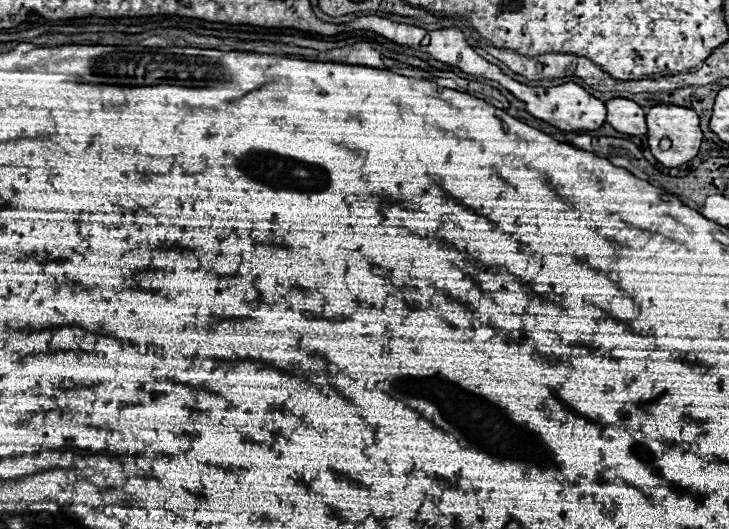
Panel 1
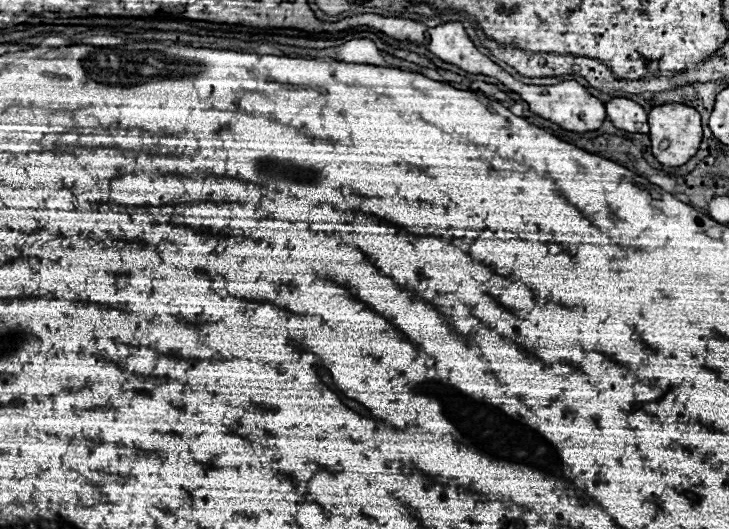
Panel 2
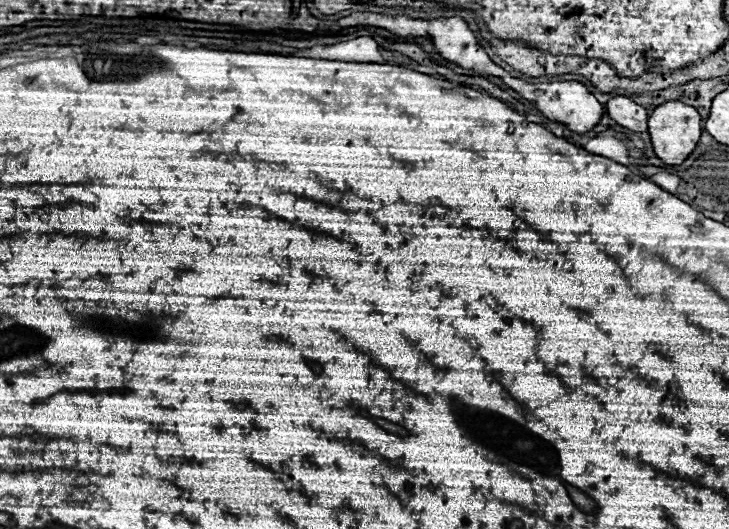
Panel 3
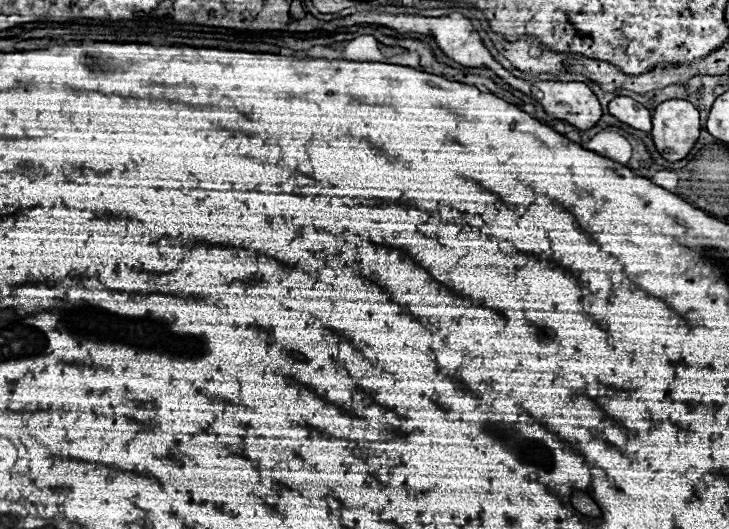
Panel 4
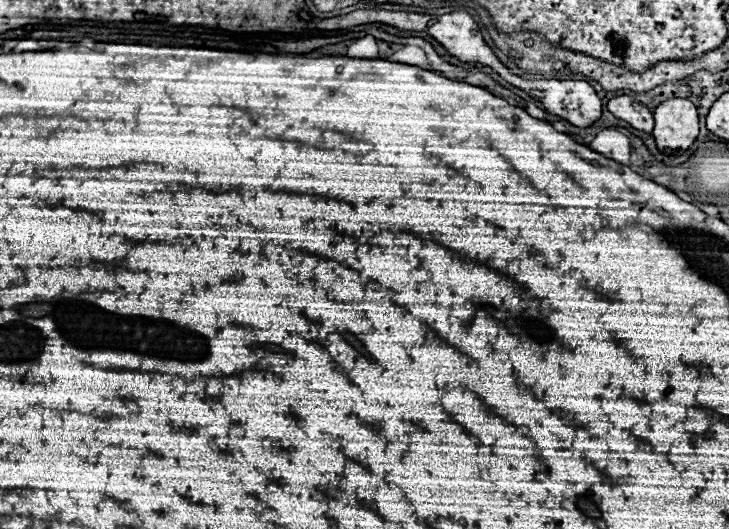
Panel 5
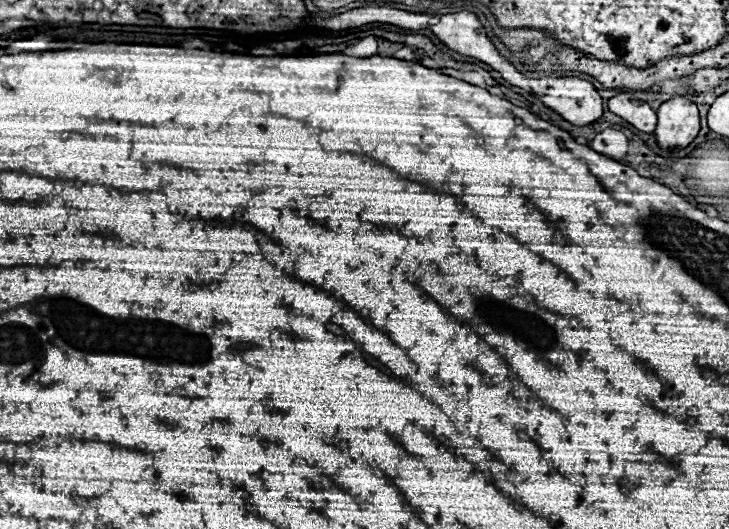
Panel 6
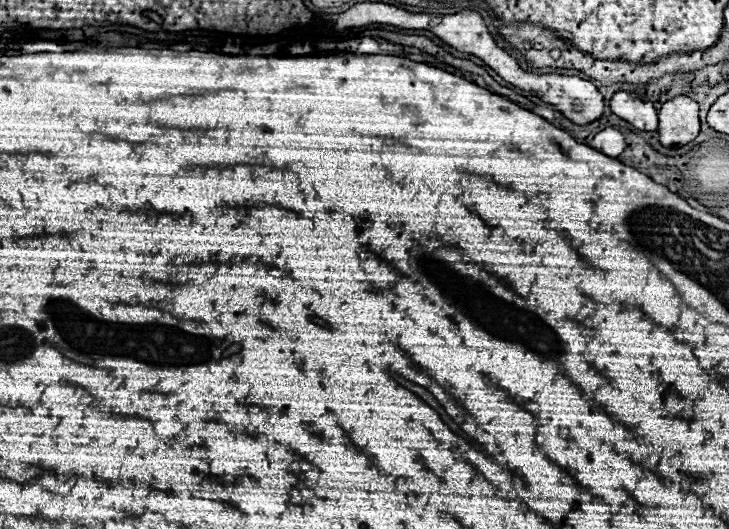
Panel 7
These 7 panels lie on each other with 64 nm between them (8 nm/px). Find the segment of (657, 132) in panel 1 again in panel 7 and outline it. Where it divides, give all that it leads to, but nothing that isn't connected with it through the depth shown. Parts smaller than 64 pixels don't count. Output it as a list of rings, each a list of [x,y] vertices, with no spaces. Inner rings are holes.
[[[676,96],[658,112],[658,132],[662,146],[684,146],[700,132],[698,104],[688,96]]]

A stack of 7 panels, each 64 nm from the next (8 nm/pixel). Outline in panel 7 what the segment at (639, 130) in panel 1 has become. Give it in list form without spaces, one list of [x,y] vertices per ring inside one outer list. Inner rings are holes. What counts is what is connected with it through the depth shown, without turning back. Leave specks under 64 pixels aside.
[[[616,92],[610,98],[610,110],[618,118],[630,122],[638,130],[652,132],[658,128],[656,108],[652,106],[650,100],[634,94],[634,92]]]

